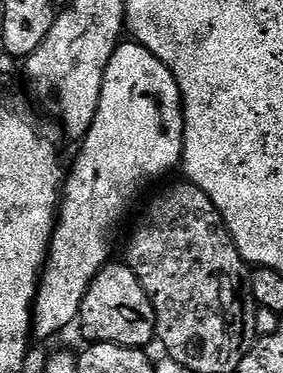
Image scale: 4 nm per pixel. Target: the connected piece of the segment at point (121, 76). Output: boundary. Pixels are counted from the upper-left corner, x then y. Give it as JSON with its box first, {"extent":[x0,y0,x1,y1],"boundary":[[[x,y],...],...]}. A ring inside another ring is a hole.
{"extent":[32,43,186,341],"boundary":[[[137,43],[126,44],[119,44],[108,63],[100,103],[96,107],[96,119],[86,136],[81,138],[82,150],[64,177],[54,233],[50,236],[50,248],[46,250],[42,276],[38,279],[38,293],[34,296],[32,333],[37,340],[39,337],[46,341],[77,322],[82,300],[92,279],[111,260],[110,233],[117,231],[122,216],[141,195],[142,188],[149,181],[164,176],[169,169],[177,170],[182,159],[186,119],[180,87],[172,71],[168,71],[168,67],[159,63],[145,47]]]}

